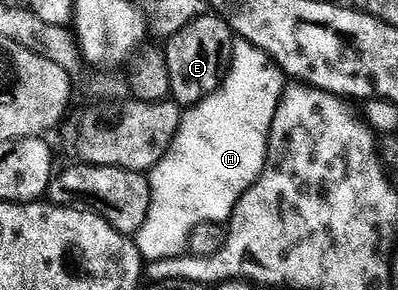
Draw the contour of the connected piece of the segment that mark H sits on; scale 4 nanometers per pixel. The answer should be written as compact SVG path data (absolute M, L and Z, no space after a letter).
M243 40L235 45L232 65L220 89L183 113L182 126L174 137L170 151L149 171L152 200L148 216L136 235L138 250L147 263L181 255L187 249L185 246L190 233L197 226L202 226L205 222L226 224L235 217L247 190L262 177L268 165L274 117L287 86L286 74L275 65L266 51L259 50L253 43Z

